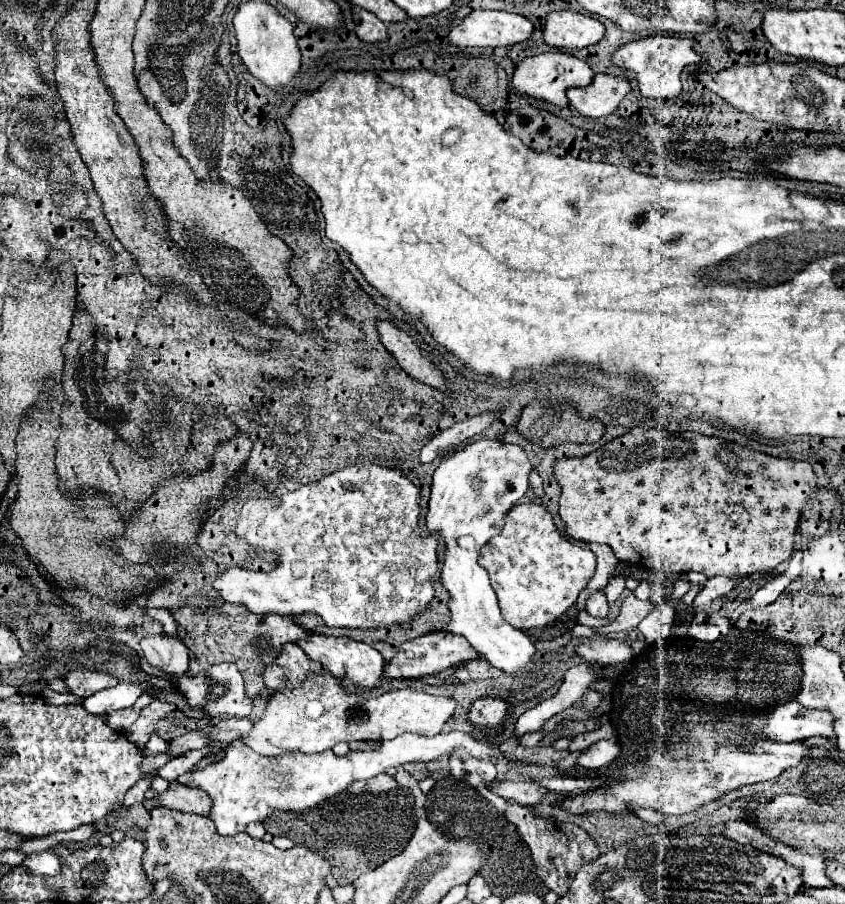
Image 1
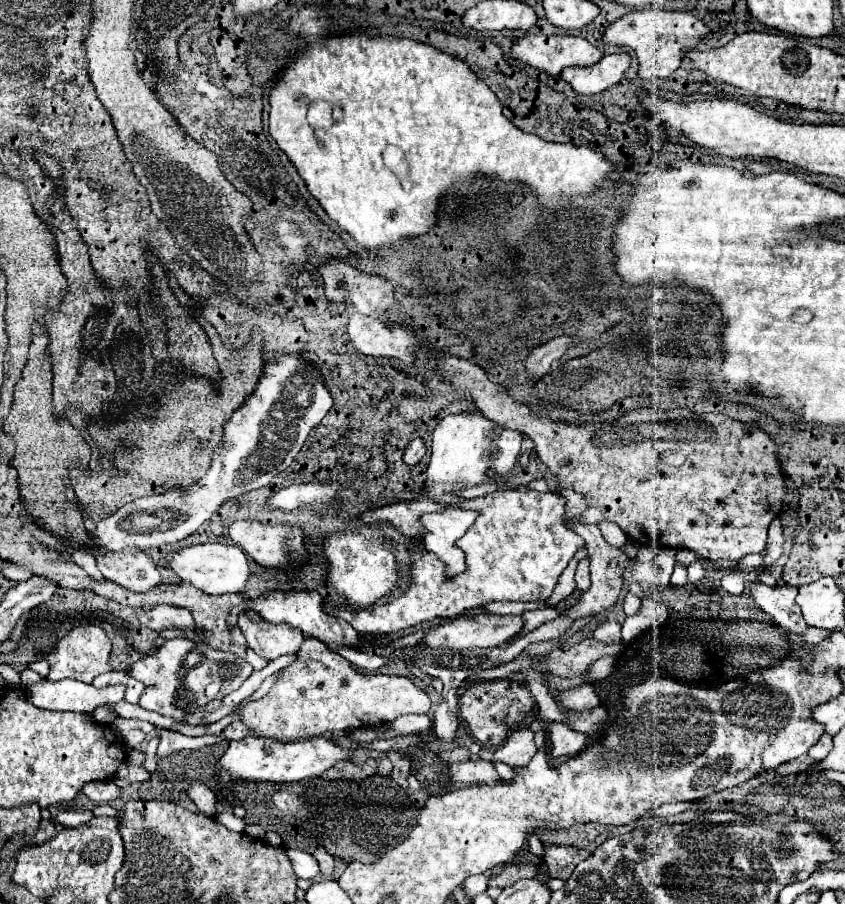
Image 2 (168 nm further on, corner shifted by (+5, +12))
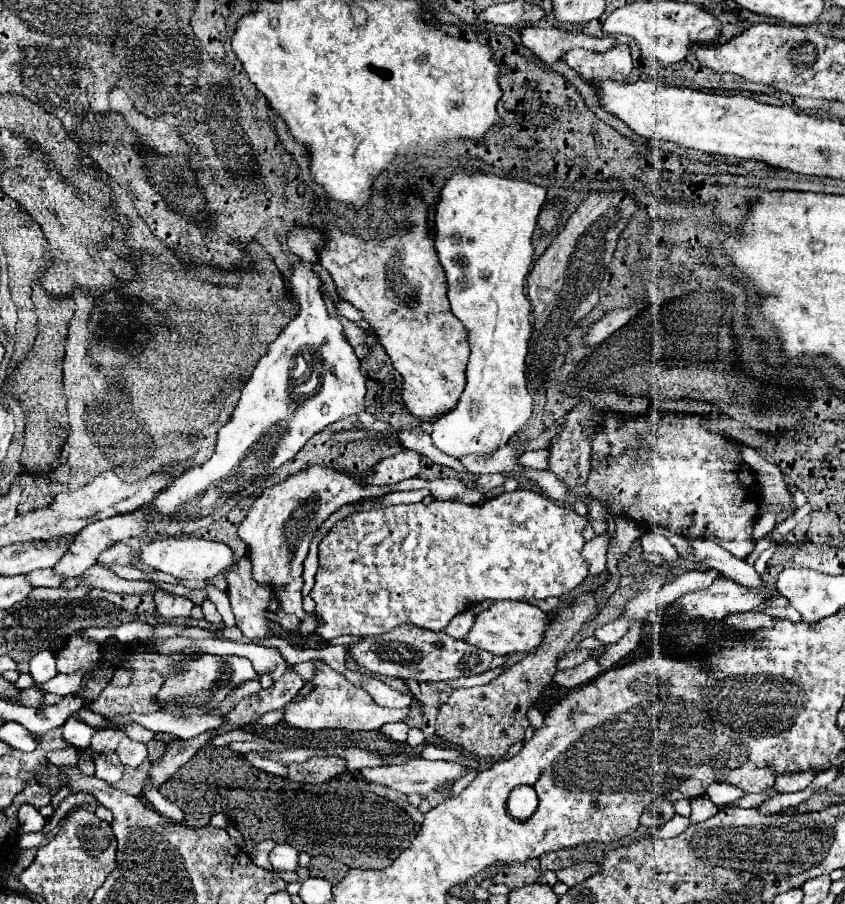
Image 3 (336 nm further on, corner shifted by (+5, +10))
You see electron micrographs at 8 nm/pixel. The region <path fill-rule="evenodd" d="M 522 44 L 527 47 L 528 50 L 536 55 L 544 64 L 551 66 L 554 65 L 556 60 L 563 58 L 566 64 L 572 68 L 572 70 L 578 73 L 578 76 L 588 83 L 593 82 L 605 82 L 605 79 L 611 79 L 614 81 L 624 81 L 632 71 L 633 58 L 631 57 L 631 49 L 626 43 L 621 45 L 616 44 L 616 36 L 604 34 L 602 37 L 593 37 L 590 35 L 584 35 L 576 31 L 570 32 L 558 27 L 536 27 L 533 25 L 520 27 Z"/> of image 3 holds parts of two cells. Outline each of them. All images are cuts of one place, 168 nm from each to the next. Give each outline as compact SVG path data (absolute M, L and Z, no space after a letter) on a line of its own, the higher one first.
M533 25L520 27L522 44L536 55L544 64L554 65L556 60L571 49L604 52L616 44L616 36L604 34L602 37L584 35L576 31L570 32L558 27L536 27Z
M626 43L615 45L608 51L597 52L581 48L571 49L564 55L565 63L588 83L605 79L624 81L632 71L633 58Z

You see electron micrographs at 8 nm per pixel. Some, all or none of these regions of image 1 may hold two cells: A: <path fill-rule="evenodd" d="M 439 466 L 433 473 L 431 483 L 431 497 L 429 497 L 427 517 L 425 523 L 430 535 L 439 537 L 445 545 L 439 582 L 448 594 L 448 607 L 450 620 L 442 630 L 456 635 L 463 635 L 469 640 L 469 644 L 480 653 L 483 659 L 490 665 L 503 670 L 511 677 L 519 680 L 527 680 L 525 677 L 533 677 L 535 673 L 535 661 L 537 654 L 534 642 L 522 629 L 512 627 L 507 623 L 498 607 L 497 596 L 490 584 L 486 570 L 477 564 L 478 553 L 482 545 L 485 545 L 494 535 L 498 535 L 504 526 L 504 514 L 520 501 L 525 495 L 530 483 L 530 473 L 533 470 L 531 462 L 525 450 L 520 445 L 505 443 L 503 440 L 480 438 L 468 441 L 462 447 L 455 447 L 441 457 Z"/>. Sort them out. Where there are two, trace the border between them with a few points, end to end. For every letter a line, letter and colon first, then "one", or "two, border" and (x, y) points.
A: one

